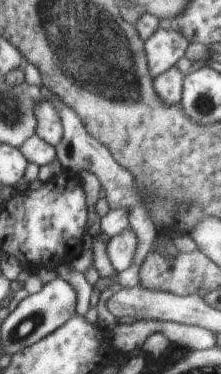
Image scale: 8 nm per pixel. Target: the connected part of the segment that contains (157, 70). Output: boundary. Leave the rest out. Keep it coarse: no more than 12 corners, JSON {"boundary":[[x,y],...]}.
{"boundary":[[174,26],[144,42],[152,81],[184,56],[188,43]]}

